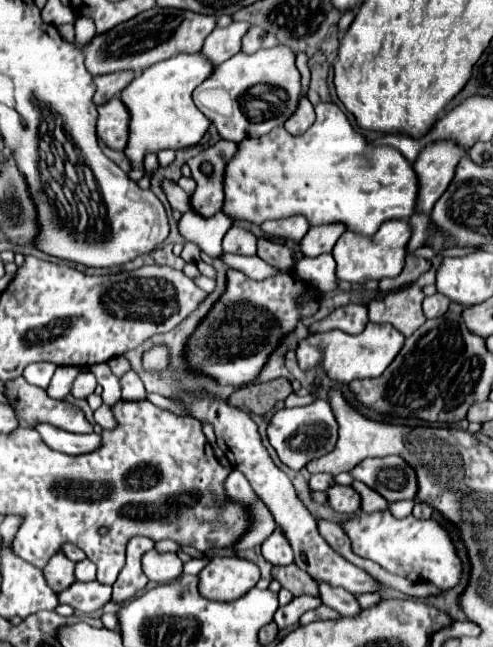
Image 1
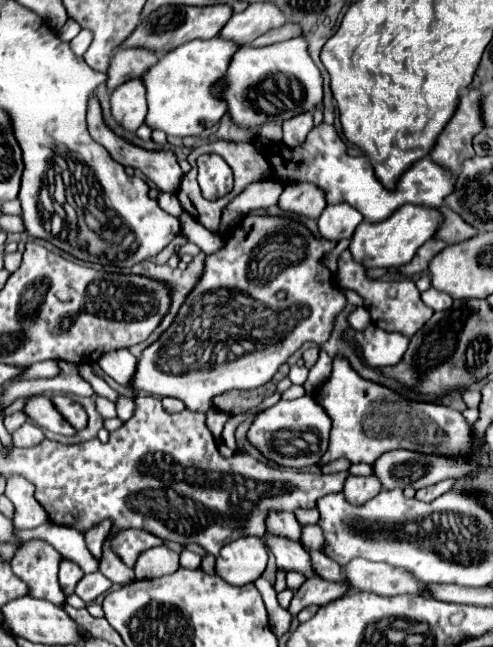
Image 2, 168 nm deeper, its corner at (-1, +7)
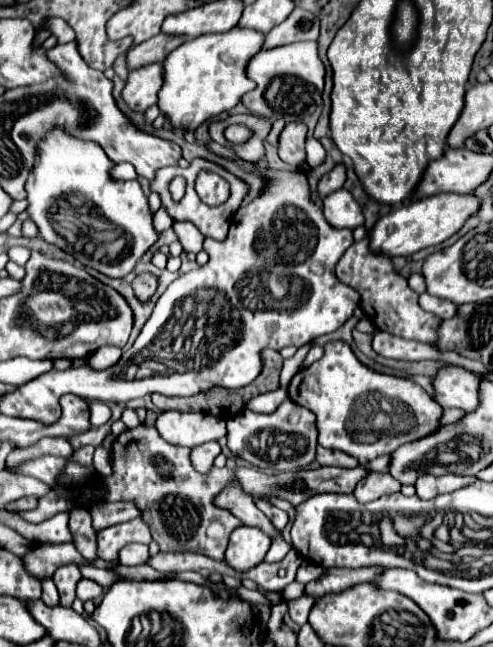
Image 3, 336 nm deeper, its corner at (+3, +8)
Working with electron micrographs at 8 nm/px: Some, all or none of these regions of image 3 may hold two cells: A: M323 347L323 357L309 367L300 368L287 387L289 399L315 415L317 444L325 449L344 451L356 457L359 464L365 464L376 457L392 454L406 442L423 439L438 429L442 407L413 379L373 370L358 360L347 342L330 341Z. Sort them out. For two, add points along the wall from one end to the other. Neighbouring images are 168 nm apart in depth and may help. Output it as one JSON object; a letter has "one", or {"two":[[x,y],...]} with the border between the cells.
{"A":"one"}

